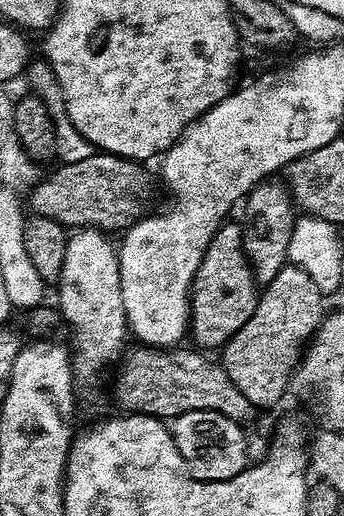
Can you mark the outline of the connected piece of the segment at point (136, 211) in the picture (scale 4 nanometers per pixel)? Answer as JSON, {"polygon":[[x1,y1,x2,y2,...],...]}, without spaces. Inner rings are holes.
{"polygon":[[95,152,87,160,79,160,79,164,61,164,56,168,46,182,38,181,28,191,27,206,36,217,50,218,66,228,92,228,102,232,124,232,146,217,145,205,153,194,153,178,142,163]]}

